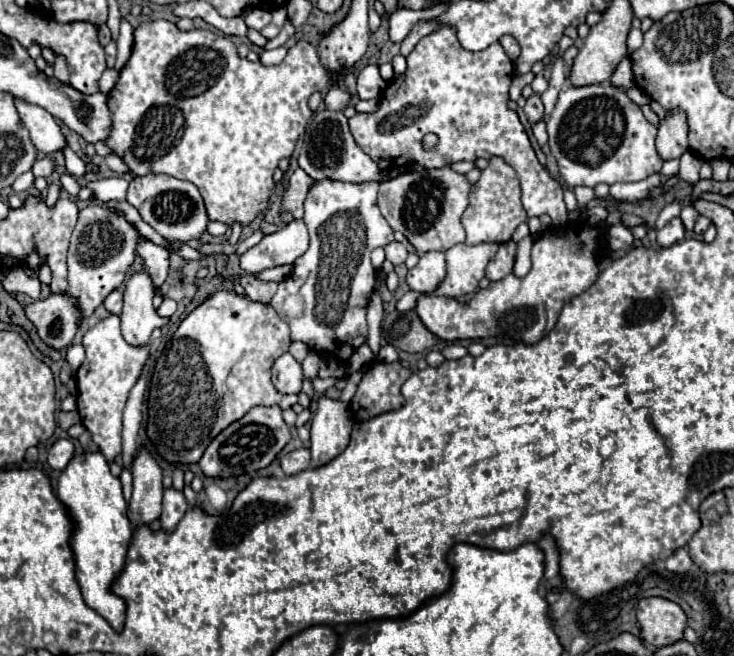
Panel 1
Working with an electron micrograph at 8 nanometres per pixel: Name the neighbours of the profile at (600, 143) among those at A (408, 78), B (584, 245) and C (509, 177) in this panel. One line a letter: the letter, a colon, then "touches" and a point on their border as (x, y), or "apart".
A: touches (561, 181)
B: apart
C: apart

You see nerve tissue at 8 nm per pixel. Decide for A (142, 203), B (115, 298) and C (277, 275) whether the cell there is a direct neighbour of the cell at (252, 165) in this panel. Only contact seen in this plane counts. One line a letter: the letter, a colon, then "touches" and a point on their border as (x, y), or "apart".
A: touches (184, 180)
B: apart
C: apart

